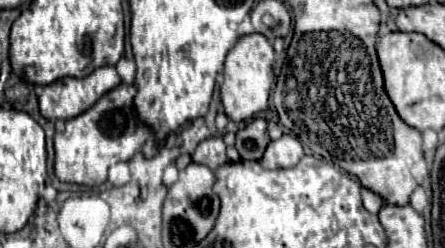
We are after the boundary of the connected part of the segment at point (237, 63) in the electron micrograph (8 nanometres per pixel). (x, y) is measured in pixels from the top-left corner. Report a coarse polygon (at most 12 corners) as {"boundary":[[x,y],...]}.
{"boundary":[[239,37],[223,65],[221,101],[235,123],[267,109],[273,45]]}

